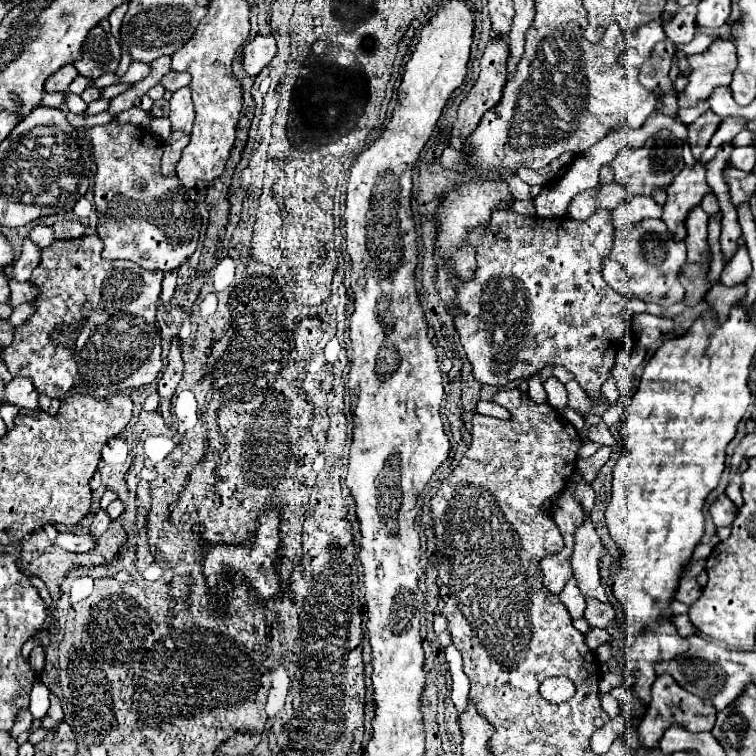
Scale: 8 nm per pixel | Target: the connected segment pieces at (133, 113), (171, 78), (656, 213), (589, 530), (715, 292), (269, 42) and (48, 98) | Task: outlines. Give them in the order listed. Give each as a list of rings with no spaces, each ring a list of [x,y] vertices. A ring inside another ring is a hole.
[[[130,108],[122,114],[118,114],[118,122],[130,122],[130,124],[146,128],[148,126],[148,112],[144,112],[140,108]]]
[[[170,72],[170,74],[166,74],[160,82],[162,82],[162,86],[164,86],[168,92],[176,92],[178,88],[188,86],[190,80],[192,80],[192,76],[188,76],[188,74],[182,74],[182,72]]]
[[[650,196],[630,198],[630,210],[626,216],[628,226],[636,226],[638,222],[642,222],[646,218],[660,218],[660,216],[662,216],[662,208],[654,202],[654,198],[650,198]]]
[[[584,514],[584,522],[576,526],[576,532],[574,532],[574,554],[570,564],[582,594],[596,598],[600,602],[608,602],[608,596],[600,578],[602,556],[606,556],[606,550],[594,530],[590,514]]]
[[[716,282],[710,288],[710,292],[706,294],[706,302],[708,302],[710,308],[716,310],[716,314],[720,314],[716,318],[722,324],[724,320],[728,320],[728,314],[732,310],[732,306],[736,302],[740,302],[740,298],[744,298],[744,294],[746,294],[746,284],[738,284],[738,286],[732,286],[732,288],[726,288],[720,282]]]
[[[272,34],[256,36],[244,46],[244,70],[248,76],[258,76],[264,66],[276,56],[276,40]]]
[[[45,92],[41,100],[41,105],[52,108],[59,108],[60,105],[65,103],[65,95],[61,92],[49,93]]]

